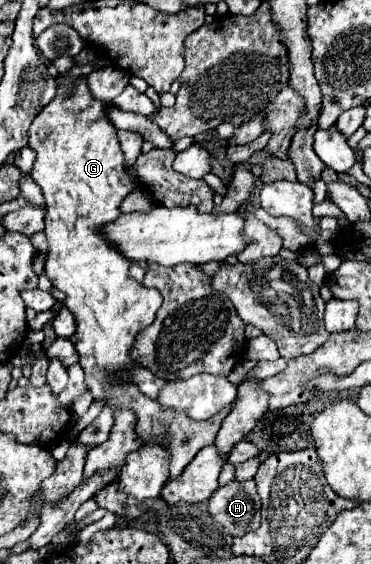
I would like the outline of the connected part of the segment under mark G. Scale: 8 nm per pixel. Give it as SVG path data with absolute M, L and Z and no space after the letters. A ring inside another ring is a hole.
M80 77L72 85L58 87L58 95L38 113L30 127L28 147L36 151L32 167L32 179L40 185L46 199L46 237L50 251L44 271L54 289L66 293L64 305L76 319L76 351L80 355L82 369L86 373L86 385L94 401L104 401L112 411L130 409L136 413L136 435L142 445L158 443L170 453L170 477L176 479L186 463L196 453L212 445L220 429L222 419L232 409L226 407L206 421L194 421L180 411L170 411L158 401L140 393L140 389L124 379L134 365L130 359L130 347L134 347L136 335L150 327L156 311L162 305L162 295L156 289L144 287L140 281L128 277L132 261L102 235L106 223L112 223L122 215L118 209L122 199L134 191L126 169L124 153L120 149L116 129L106 119L106 103L96 101L90 95L86 79ZM72 87L72 95L66 97L66 89Z

